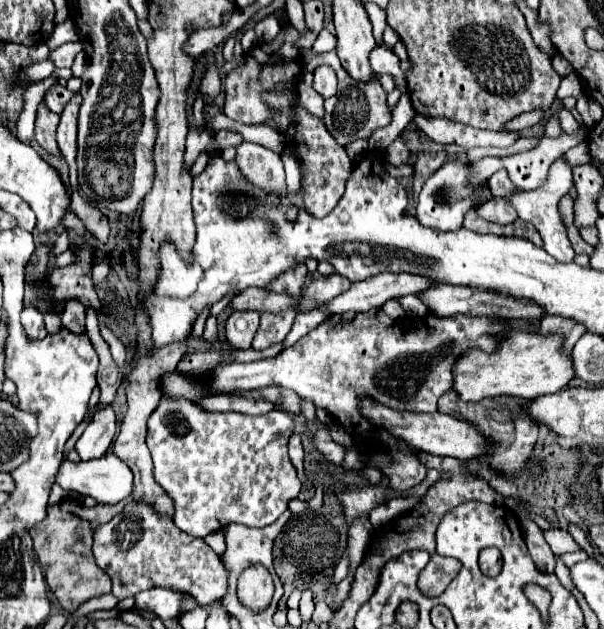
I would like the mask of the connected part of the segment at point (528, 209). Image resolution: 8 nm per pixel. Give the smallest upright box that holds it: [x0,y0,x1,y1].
[511,157,575,263]

